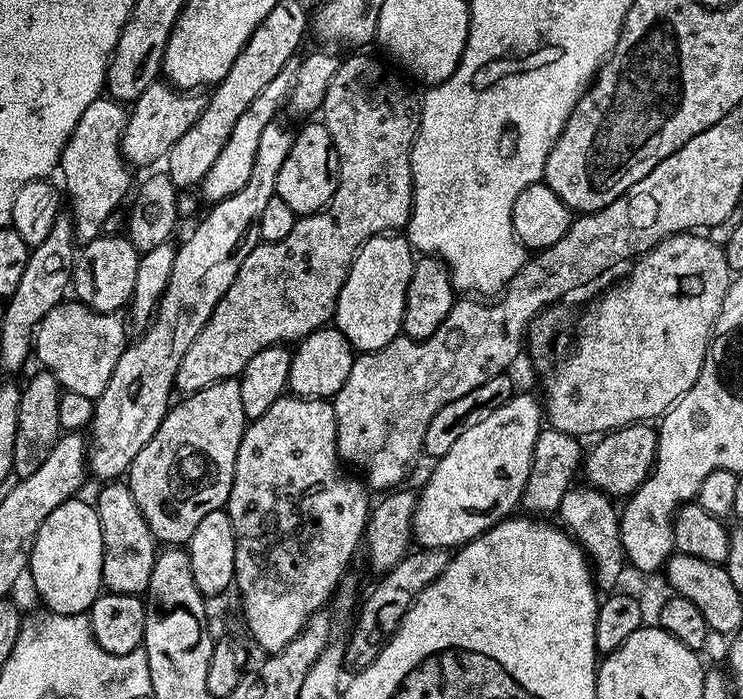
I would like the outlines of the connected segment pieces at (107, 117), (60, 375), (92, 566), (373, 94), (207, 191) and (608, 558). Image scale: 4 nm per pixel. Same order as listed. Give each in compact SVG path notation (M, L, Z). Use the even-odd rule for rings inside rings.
M101 98L90 102L78 118L72 137L60 155L58 172L64 175L66 204L70 209L72 229L81 245L90 243L101 235L104 223L112 216L112 211L124 200L124 195L133 187L130 165L120 152L120 136L128 121L125 105L119 100ZM68 191L68 196L67 192Z
M65 298L55 304L36 327L35 359L40 359L44 363L41 365L54 374L63 391L83 394L95 402L102 390L106 390L118 358L122 358L130 343L130 328L122 317L120 312L95 312L75 298Z
M73 498L62 502L62 506L58 510L54 510L54 514L50 518L46 518L46 522L41 524L38 534L36 535L36 546L32 549L30 557L30 576L33 576L33 586L36 587L38 595L44 599L43 607L51 612L60 612L63 616L75 616L77 614L87 613L88 609L92 607L93 599L102 592L102 585L100 582L100 523L98 518L94 515L91 507L84 508L84 504L80 498Z
M348 54L341 59L338 74L334 74L334 78L330 82L330 90L326 90L322 109L322 122L334 142L334 150L338 154L338 162L340 163L340 181L334 190L332 201L327 208L320 212L299 217L294 230L290 230L290 234L286 234L286 238L282 238L282 242L274 242L273 244L261 242L256 245L254 250L250 250L246 262L242 262L242 270L238 270L238 278L234 278L234 282L230 282L230 290L226 290L226 294L222 294L218 306L214 306L214 314L210 314L210 322L206 322L206 326L202 326L202 334L198 334L198 338L194 338L190 350L186 350L186 355L182 357L182 366L178 366L178 374L176 375L175 391L177 393L191 394L203 388L209 388L211 384L219 381L239 377L240 373L244 371L246 362L250 362L250 358L254 358L254 354L258 354L258 350L266 350L272 344L291 345L293 342L303 340L314 330L325 327L336 315L336 303L338 302L338 294L342 290L342 282L346 282L346 274L350 270L360 247L375 236L383 236L395 233L397 230L407 229L408 220L412 216L412 144L420 129L421 101L386 65L379 64L372 56L360 55L364 54Z
M295 63L287 64L262 89L262 94L258 94L258 98L254 98L254 102L250 102L250 106L246 106L246 110L242 110L242 115L238 117L238 123L235 124L234 130L230 130L230 138L226 138L226 146L222 146L218 158L214 161L214 166L210 166L206 178L198 185L198 192L208 199L209 205L230 198L230 194L238 194L238 190L242 190L242 186L246 186L246 182L250 178L250 169L254 167L254 158L258 155L258 142L262 130L265 126L273 124L279 117L276 115L285 107L290 90L294 86L296 67Z
M573 486L562 498L558 513L559 527L563 528L580 545L592 570L595 583L601 589L612 590L617 587L620 575L626 569L626 557L620 533L620 512L614 505L613 497L591 486Z

